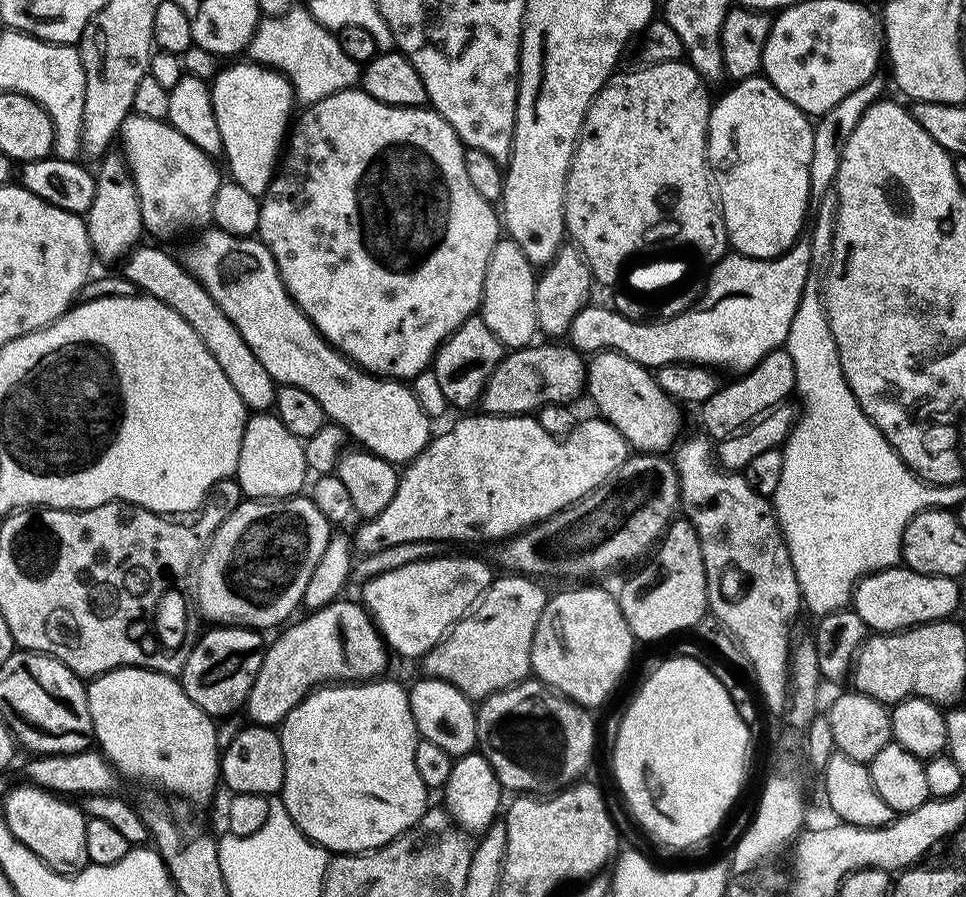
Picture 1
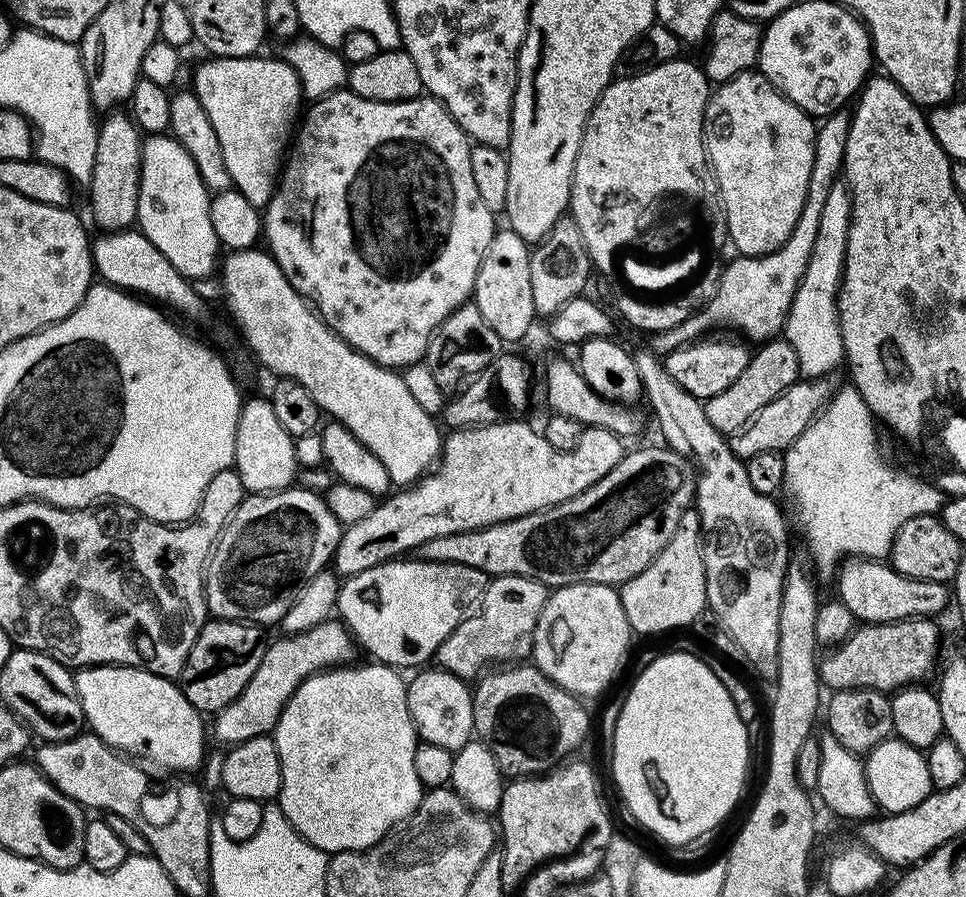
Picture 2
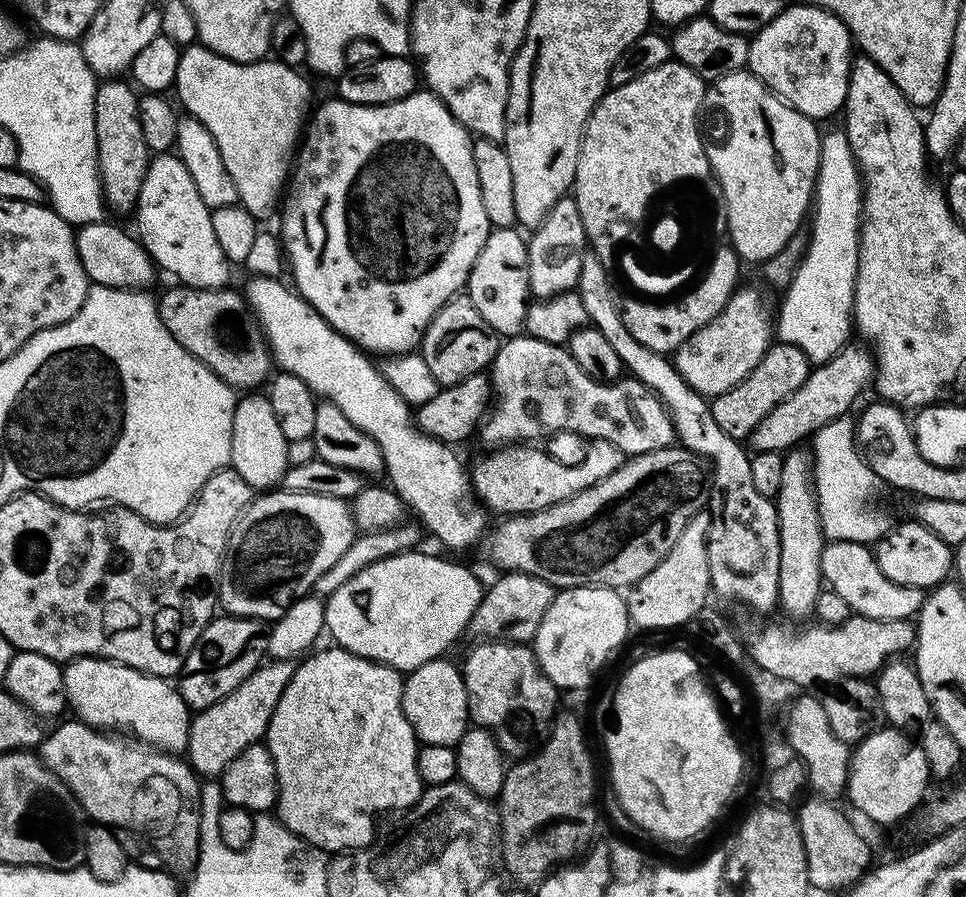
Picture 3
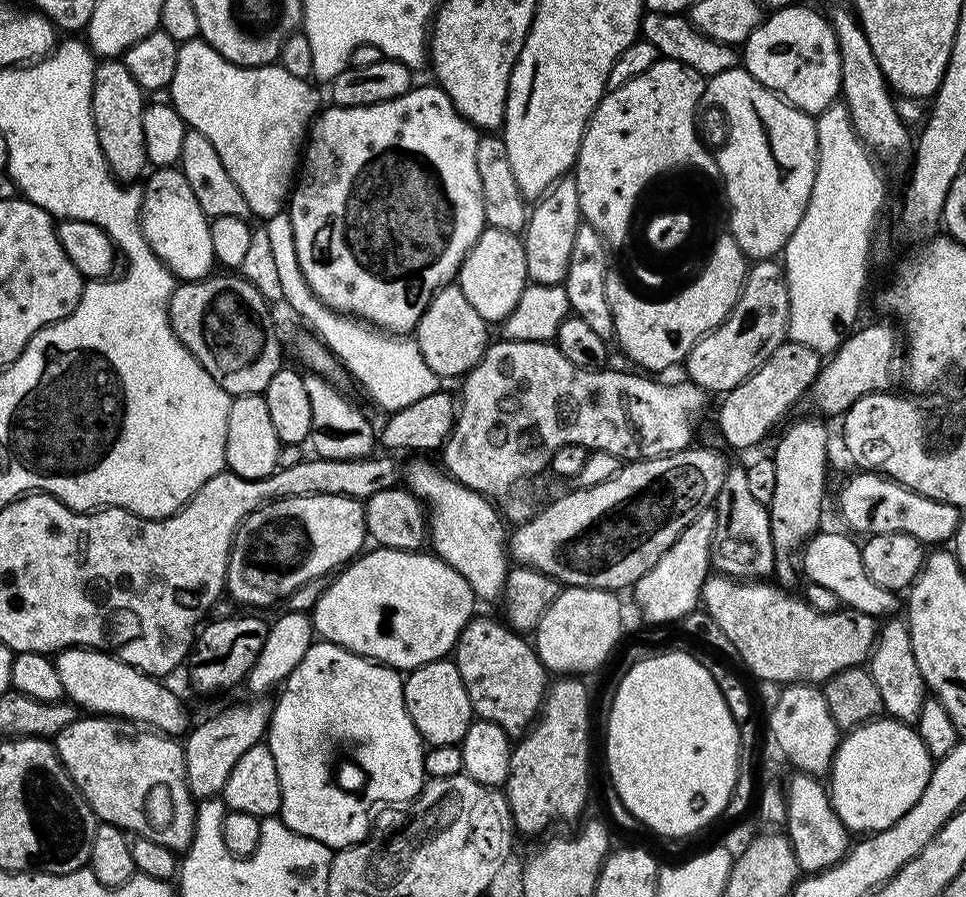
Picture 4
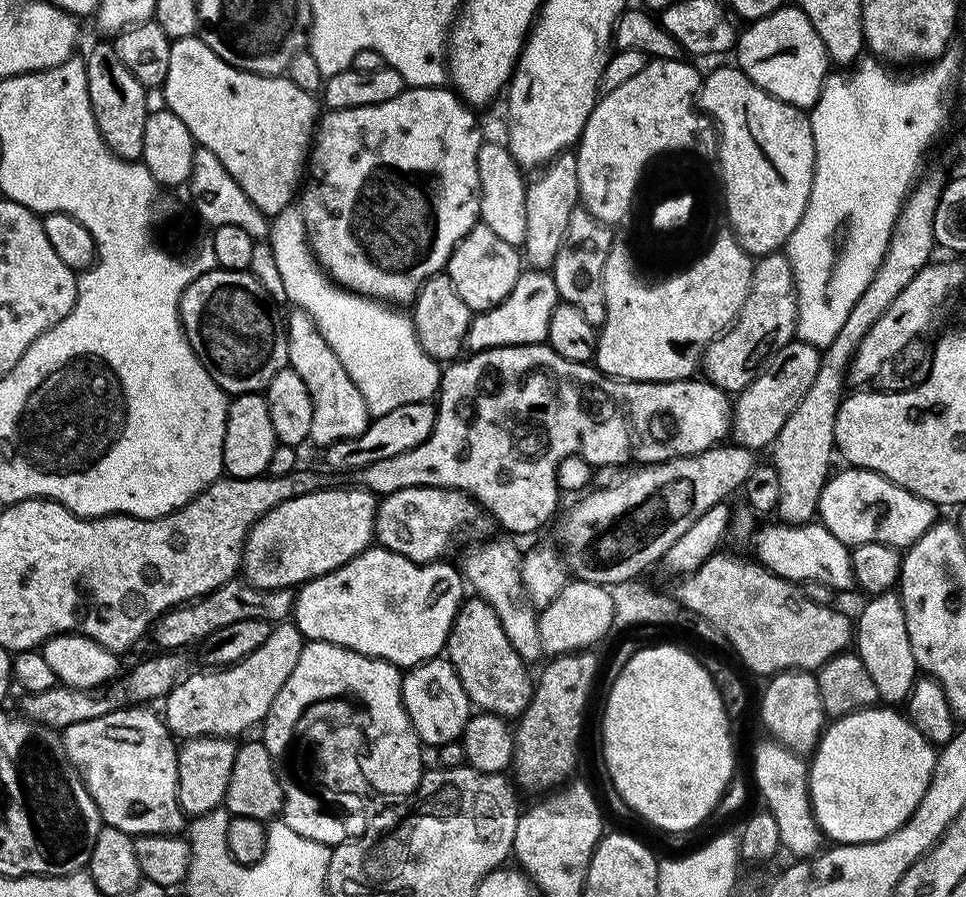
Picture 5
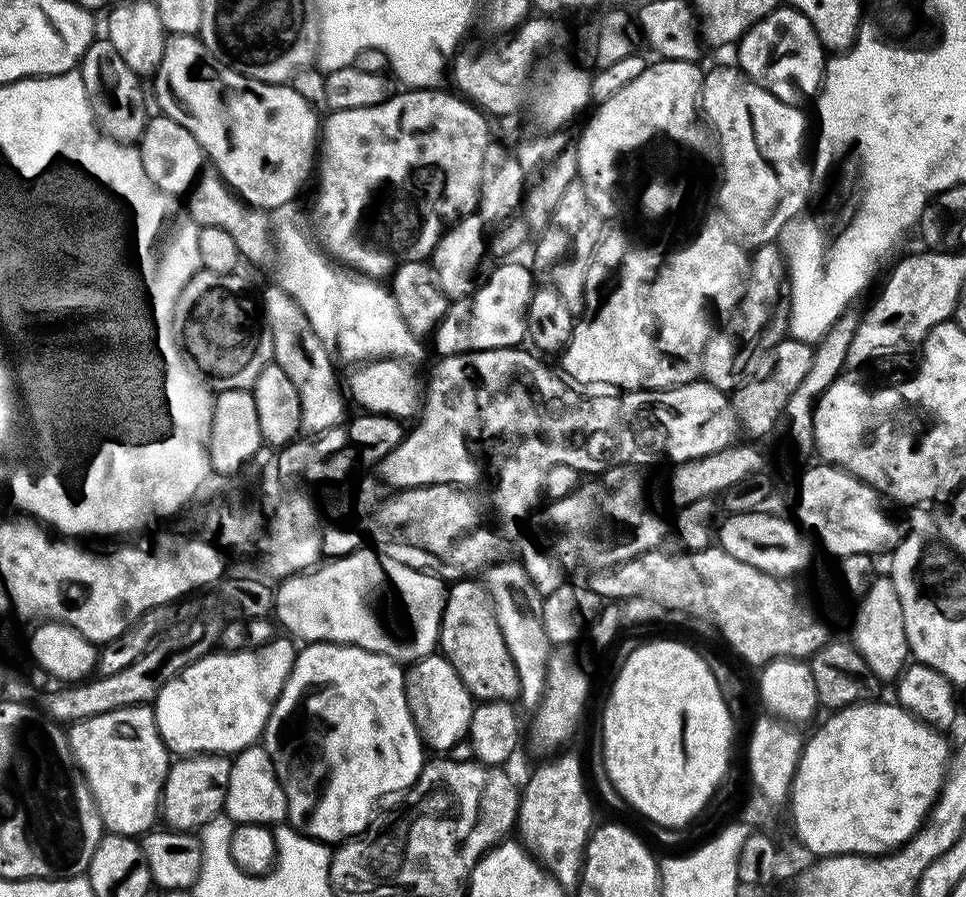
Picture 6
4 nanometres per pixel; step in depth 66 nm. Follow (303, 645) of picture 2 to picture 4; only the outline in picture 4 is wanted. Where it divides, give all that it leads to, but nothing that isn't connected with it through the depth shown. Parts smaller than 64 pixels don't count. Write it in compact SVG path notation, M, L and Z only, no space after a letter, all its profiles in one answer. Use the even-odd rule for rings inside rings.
M256 698L253 704L248 704L245 708L232 708L229 712L220 712L187 733L188 740L183 741L184 761L188 788L193 797L216 798L223 793L226 778L230 778L234 762L238 762L238 758L242 758L242 754L246 754L250 746L265 739L268 723L272 720L273 707L271 699L268 701L268 698Z

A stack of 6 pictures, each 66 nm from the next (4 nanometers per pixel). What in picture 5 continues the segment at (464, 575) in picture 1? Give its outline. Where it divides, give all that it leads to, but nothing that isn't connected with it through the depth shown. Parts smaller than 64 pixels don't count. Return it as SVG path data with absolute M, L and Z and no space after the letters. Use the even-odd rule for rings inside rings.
M369 546L366 551L359 552L354 560L346 562L343 568L335 568L333 572L317 576L299 589L294 609L296 628L309 641L325 640L328 644L349 648L351 652L387 660L389 664L404 670L415 668L417 664L439 657L445 651L454 618L466 599L463 575L444 563L416 564L400 553Z

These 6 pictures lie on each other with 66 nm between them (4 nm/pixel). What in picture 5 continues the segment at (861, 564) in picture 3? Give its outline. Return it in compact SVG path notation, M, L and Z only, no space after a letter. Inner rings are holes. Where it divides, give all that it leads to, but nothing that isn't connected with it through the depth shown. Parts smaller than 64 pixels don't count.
M809 522L799 526L779 526L780 528L763 528L757 533L757 561L769 572L792 583L808 583L818 580L830 585L834 590L852 588L852 554L847 547L838 546L834 534L830 534L819 522Z

